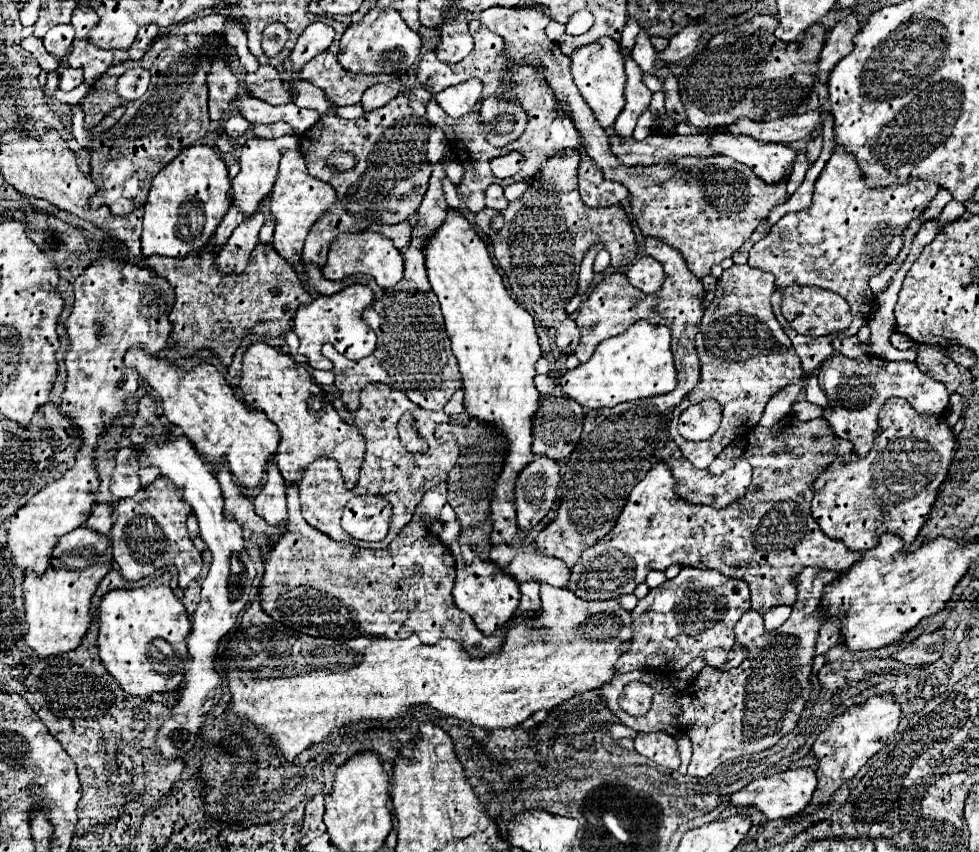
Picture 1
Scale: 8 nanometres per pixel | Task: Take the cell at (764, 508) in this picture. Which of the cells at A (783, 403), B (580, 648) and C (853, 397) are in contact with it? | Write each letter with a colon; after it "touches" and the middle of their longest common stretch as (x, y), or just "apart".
A: touches (775, 424)
B: touches (573, 593)
C: touches (835, 436)

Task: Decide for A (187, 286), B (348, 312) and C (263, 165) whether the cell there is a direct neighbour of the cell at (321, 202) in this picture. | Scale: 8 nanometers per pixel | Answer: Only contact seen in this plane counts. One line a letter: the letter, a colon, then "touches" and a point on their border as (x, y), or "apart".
A: touches (280, 255)
B: apart
C: touches (279, 164)

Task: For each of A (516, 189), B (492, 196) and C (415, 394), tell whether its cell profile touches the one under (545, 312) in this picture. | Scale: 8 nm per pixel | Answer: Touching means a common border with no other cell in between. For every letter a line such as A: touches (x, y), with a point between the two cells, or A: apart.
A: touches (521, 194)
B: touches (496, 209)
C: apart

